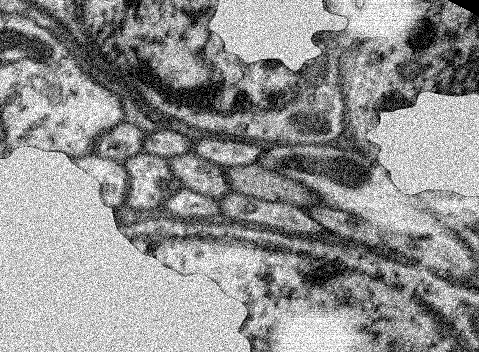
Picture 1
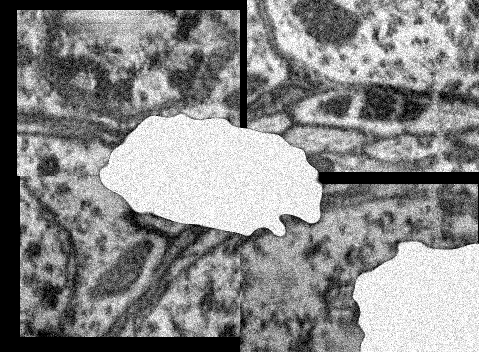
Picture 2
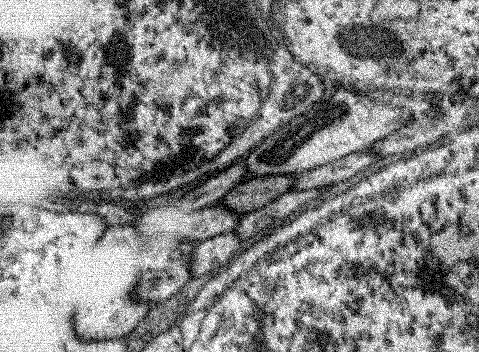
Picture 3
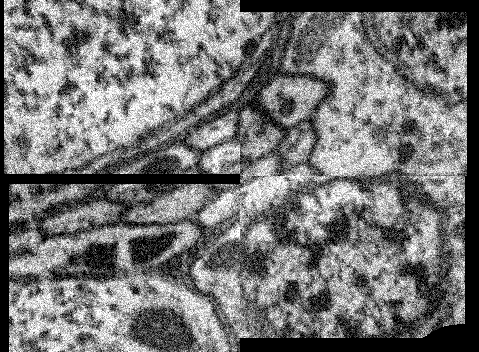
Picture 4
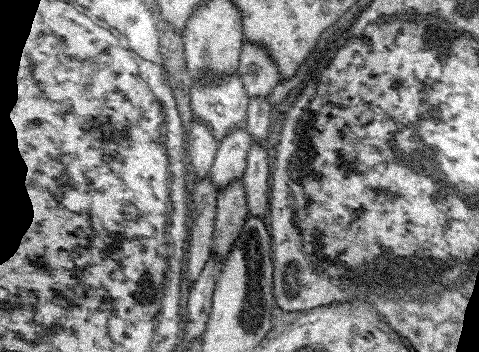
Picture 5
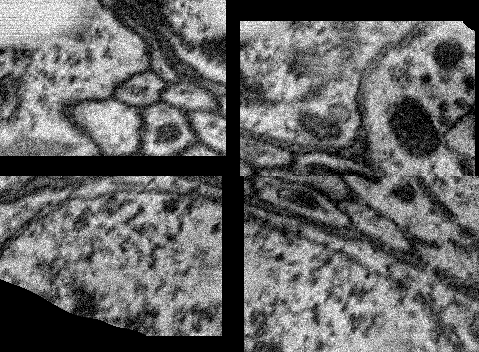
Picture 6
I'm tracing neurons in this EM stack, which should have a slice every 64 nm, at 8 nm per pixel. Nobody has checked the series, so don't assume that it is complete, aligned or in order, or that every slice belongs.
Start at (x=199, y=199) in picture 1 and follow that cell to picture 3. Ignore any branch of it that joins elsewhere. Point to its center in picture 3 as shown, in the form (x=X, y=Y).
(x=208, y=257)

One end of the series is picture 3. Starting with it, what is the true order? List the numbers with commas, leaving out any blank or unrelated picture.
3, 5, 1, 6, 4, 2

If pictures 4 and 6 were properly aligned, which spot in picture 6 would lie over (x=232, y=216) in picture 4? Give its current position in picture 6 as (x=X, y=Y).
(x=279, y=146)

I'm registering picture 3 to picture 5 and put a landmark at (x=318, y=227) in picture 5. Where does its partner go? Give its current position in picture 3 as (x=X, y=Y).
(x=228, y=104)

